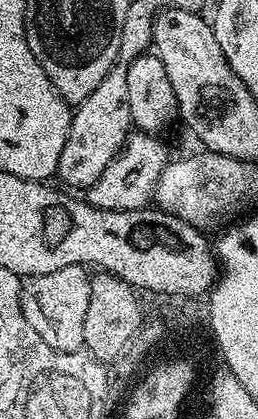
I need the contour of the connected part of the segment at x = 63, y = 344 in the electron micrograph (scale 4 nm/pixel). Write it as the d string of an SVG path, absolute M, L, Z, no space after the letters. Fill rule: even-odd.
M66 265L61 271L37 275L24 280L19 290L21 311L29 319L29 327L57 351L77 353L84 348L85 310L89 308L91 277L81 265Z

